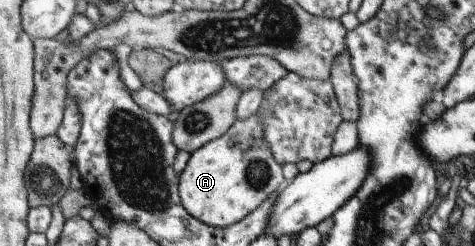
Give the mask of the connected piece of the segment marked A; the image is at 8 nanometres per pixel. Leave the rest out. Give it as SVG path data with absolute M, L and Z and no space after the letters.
M257 114L238 119L229 132L214 139L192 153L187 167L180 175L181 203L193 217L216 228L226 228L251 215L273 192L281 190L287 183L283 178L283 167L272 152L264 135L264 119Z

